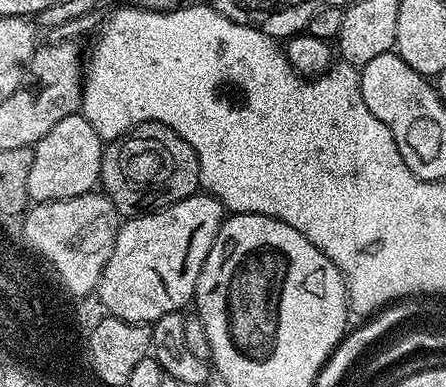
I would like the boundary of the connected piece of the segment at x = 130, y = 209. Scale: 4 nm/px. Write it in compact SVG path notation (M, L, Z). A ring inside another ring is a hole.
M142 124L118 138L121 138L118 142L110 141L104 147L100 180L104 193L112 199L118 214L148 214L198 193L201 185L199 156L183 136L160 124Z

